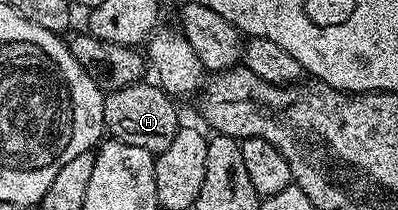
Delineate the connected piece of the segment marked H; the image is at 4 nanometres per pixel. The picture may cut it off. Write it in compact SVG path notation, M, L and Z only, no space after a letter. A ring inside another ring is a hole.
M148 80L136 81L122 89L112 90L105 99L105 128L114 141L131 143L131 147L143 147L154 155L167 151L171 139L175 139L179 122L174 98L160 84L148 85Z

